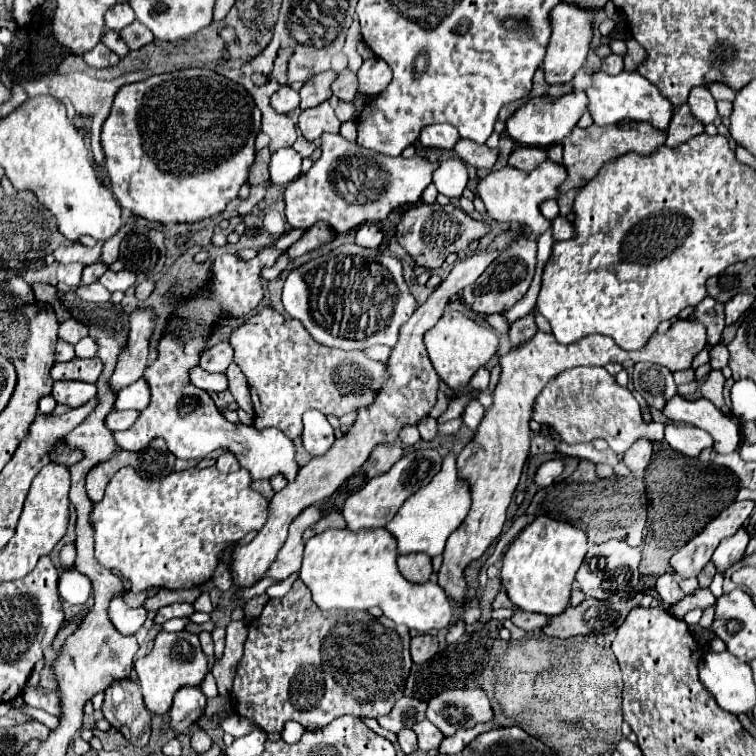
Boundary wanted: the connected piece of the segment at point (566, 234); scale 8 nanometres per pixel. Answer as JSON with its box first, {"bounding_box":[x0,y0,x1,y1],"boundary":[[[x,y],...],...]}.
{"bounding_box":[553,216,573,242],"boundary":[[[557,216],[553,220],[553,238],[559,242],[559,240],[567,240],[573,236],[573,224],[563,218],[563,216]]]}

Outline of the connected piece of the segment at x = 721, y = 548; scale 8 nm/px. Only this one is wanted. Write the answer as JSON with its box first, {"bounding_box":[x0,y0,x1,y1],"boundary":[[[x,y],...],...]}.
{"bounding_box":[711,530,749,574],"boundary":[[[739,530],[731,538],[725,538],[717,546],[717,550],[713,552],[713,558],[711,558],[715,568],[717,568],[717,572],[725,574],[729,568],[737,566],[743,560],[743,556],[745,556],[747,544],[749,544],[749,536],[747,536],[745,530]]]}

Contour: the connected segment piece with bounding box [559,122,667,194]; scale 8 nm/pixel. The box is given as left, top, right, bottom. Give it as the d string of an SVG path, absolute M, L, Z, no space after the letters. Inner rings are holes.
M625 122L625 124L617 124L617 126L589 126L589 128L579 128L575 126L569 136L563 140L563 166L567 170L567 180L561 184L561 194L569 192L573 188L581 188L585 186L597 172L599 168L613 160L623 156L625 152L637 152L641 156L653 152L655 148L659 148L661 144L665 144L667 134L663 130L657 130L653 126L649 126L647 122Z

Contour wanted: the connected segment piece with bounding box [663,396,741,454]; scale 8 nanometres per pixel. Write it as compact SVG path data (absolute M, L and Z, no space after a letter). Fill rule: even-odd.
M673 396L663 414L671 422L691 424L697 426L713 436L713 450L719 454L731 454L739 450L741 444L741 424L731 416L725 414L721 408L713 406L707 398L687 400L683 396Z

